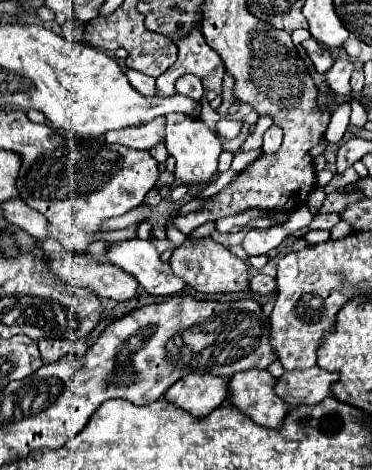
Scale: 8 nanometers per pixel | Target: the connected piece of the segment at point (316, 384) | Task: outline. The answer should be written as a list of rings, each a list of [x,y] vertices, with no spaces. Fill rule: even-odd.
[[[311,367],[309,371],[285,371],[279,377],[275,391],[291,407],[317,405],[331,395],[331,385],[339,379],[337,371]]]

